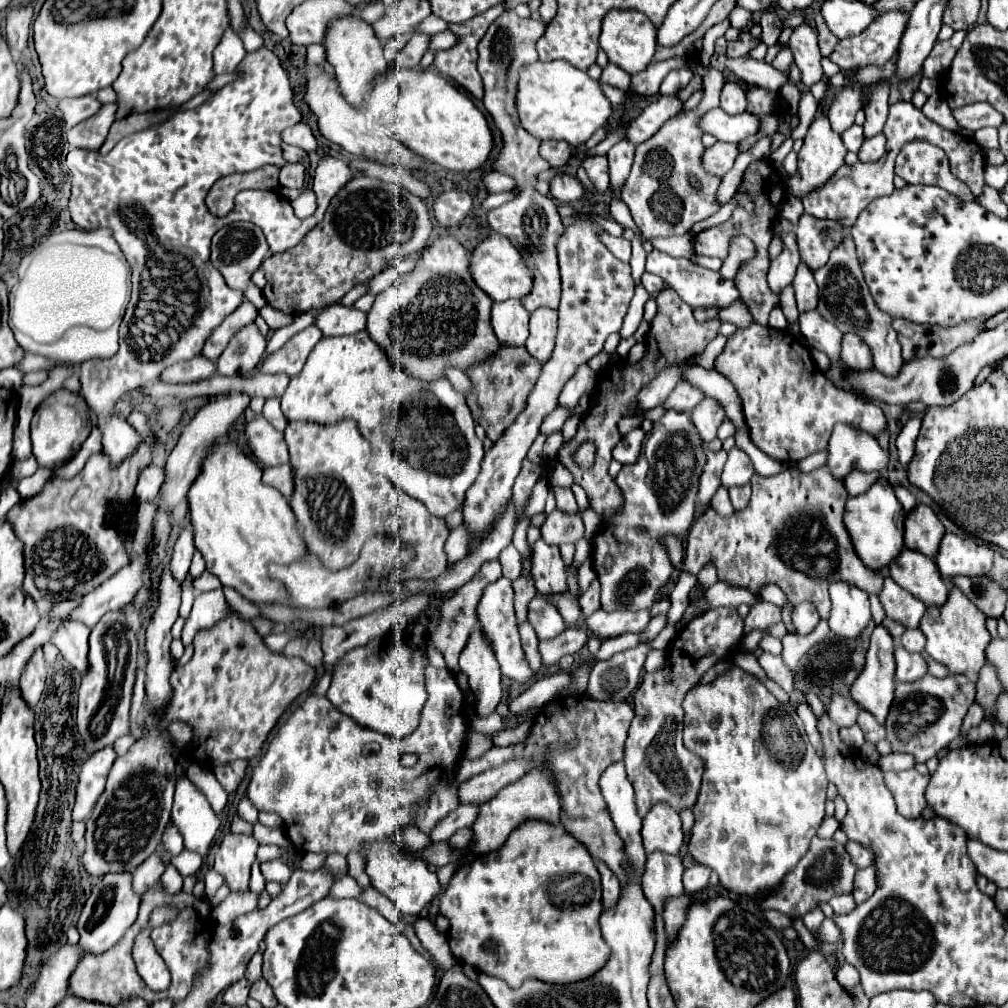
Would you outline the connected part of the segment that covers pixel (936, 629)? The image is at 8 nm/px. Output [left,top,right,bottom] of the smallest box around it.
[920,588,990,674]

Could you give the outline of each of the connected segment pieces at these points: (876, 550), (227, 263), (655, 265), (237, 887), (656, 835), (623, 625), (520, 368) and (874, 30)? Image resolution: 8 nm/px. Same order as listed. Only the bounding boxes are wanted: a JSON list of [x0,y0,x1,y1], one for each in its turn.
[[844,478,904,570],[210,222,268,308],[646,250,740,308],[214,834,258,892],[642,802,684,854],[586,610,650,638],[466,344,544,442],[830,10,908,70]]

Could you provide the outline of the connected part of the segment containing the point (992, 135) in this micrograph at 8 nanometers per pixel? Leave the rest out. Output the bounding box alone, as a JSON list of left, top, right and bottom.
[974,127,999,149]

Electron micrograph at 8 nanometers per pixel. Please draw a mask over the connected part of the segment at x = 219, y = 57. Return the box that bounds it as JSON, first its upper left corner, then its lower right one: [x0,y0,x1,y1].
[214,26,246,74]

